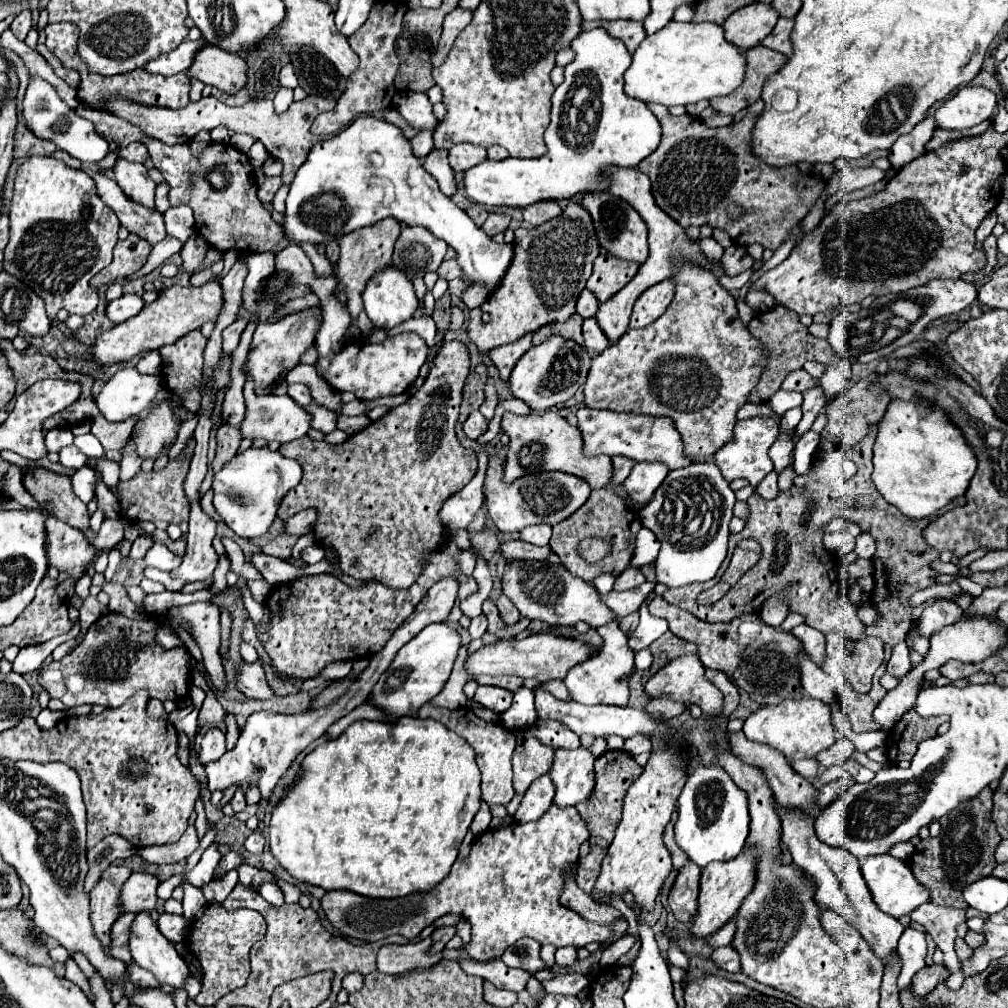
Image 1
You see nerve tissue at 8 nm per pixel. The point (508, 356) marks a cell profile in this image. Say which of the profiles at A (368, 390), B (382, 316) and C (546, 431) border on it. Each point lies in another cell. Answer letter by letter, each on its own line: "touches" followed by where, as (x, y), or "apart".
A: apart
B: apart
C: apart

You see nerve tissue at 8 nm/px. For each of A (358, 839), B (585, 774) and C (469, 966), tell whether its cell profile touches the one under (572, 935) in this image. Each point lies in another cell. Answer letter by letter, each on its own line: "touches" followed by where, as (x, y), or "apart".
A: touches (397, 897)
B: touches (563, 807)
C: touches (484, 960)

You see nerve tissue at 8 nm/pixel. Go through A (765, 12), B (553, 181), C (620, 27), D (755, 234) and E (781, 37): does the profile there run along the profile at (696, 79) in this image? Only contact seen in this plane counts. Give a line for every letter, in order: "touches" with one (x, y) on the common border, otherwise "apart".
A: touches (727, 40)
B: touches (622, 84)
C: touches (638, 44)
D: touches (659, 104)
E: apart

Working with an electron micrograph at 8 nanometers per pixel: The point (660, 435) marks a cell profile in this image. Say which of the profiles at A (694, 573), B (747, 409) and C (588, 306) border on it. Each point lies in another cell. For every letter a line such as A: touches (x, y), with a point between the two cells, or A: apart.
A: touches (681, 467)
B: apart
C: apart

